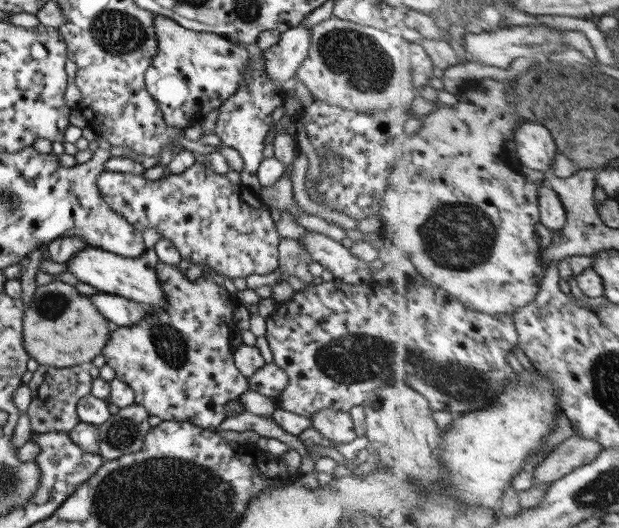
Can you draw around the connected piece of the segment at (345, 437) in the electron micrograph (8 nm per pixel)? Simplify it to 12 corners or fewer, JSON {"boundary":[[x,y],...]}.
{"boundary":[[320,409],[314,430],[339,444],[358,435],[349,412]]}

